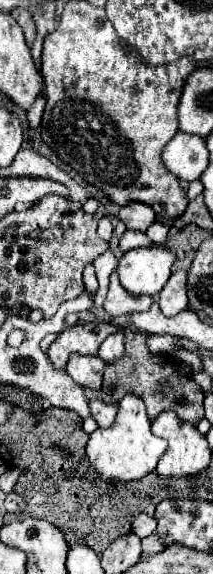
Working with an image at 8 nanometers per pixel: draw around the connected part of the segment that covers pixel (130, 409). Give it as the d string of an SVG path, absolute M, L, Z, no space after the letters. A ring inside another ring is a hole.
M127 394L119 402L119 412L115 422L109 428L97 428L87 442L87 458L91 466L101 474L105 480L141 480L143 476L151 474L159 462L159 458L165 454L167 442L163 438L153 436L151 432L151 420L147 418L145 406L141 398L135 398L133 394Z

